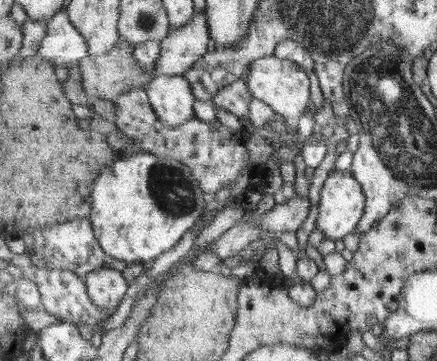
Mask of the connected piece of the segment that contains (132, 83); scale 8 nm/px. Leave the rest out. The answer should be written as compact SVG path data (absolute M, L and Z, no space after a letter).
M120 38L112 53L103 56L89 54L85 59L80 61L79 67L82 72L84 93L89 99L100 98L101 100L108 100L114 103L123 93L147 87L153 81L149 70L143 69L137 63L137 59L133 55L135 47L135 44L131 44L129 41Z

